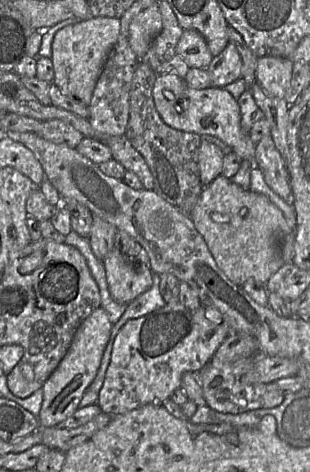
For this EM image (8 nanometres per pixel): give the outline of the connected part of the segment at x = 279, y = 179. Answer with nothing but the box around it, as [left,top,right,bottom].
[254,135,292,202]

